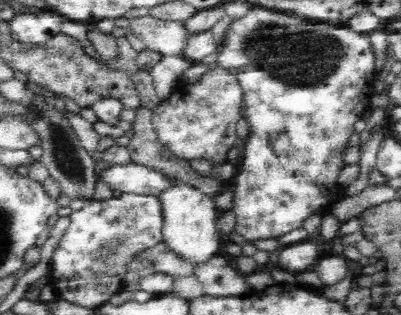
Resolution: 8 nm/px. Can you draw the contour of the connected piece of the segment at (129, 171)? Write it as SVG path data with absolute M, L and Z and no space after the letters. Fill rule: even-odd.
M134 163L114 164L95 177L97 182L106 182L112 191L152 196L166 190L170 180L165 174Z

